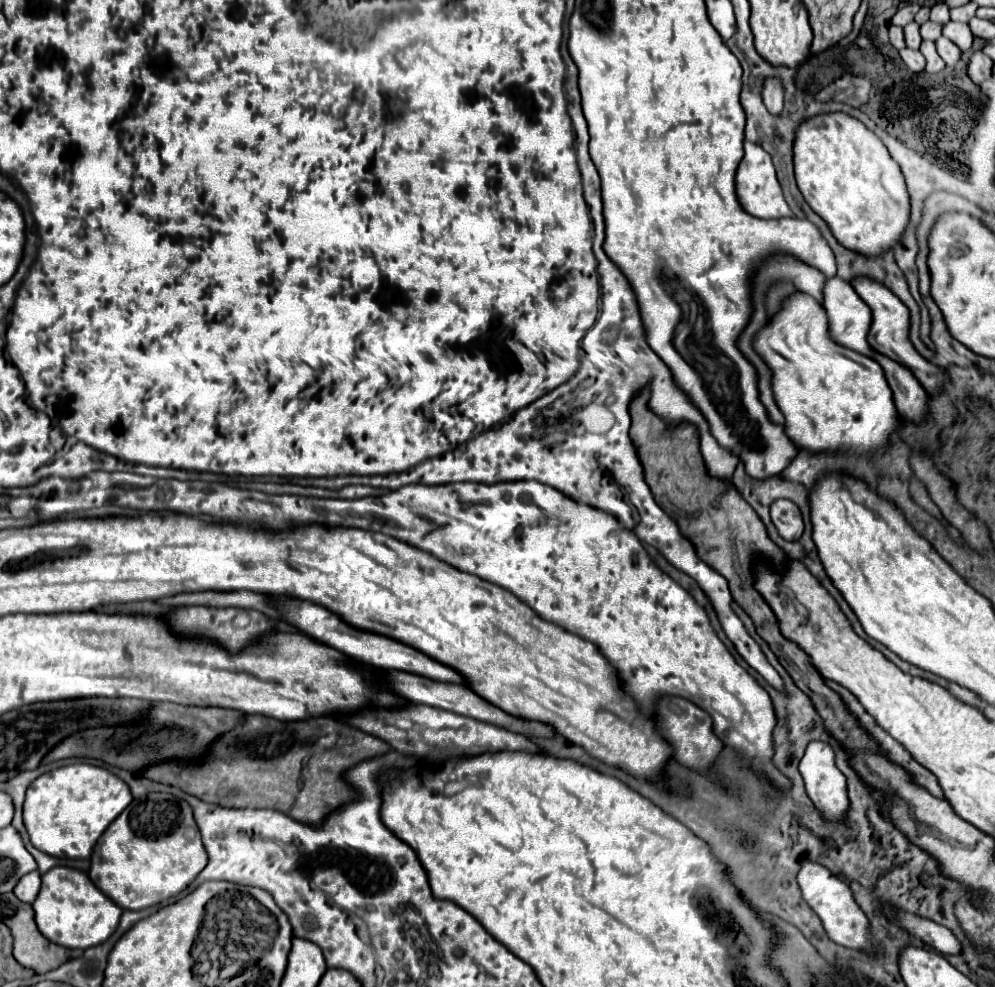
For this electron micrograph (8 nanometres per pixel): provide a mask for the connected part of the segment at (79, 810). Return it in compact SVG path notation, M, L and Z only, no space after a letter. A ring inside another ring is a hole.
M72 764L32 782L24 800L24 826L32 844L46 854L60 858L64 852L68 858L90 858L102 832L130 802L130 788L116 774L90 764Z

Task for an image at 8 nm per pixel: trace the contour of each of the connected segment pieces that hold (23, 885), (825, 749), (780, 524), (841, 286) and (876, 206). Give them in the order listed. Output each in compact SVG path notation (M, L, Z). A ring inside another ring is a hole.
M30 872L28 876L24 876L24 880L20 880L20 884L16 884L14 894L22 900L22 902L34 902L34 898L38 896L40 890L40 872Z
M810 742L808 748L806 748L804 758L800 760L800 774L804 778L806 792L808 792L810 800L814 802L814 806L818 808L818 812L822 814L824 820L838 822L838 820L848 816L850 800L848 800L848 790L846 790L846 778L834 764L834 750L832 750L830 744Z
M776 500L772 504L772 522L784 540L798 540L804 532L804 520L796 504L790 500Z
M838 276L826 280L824 310L832 340L836 340L836 344L844 344L844 348L854 348L854 352L872 358L874 350L866 340L872 312L864 300L860 300L856 290L850 284L844 284L844 280Z
M836 112L810 118L796 130L794 170L798 188L808 206L830 226L834 238L848 250L866 258L880 258L904 236L910 220L910 196L898 162L890 156L882 140L856 118Z

